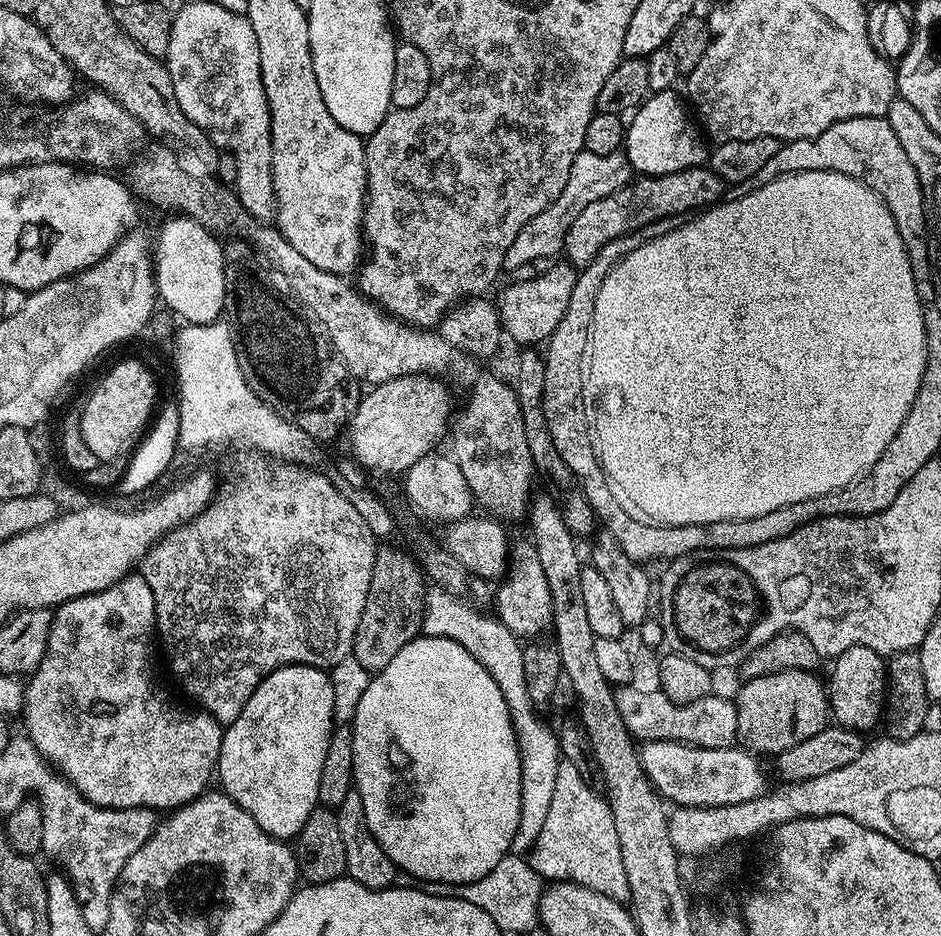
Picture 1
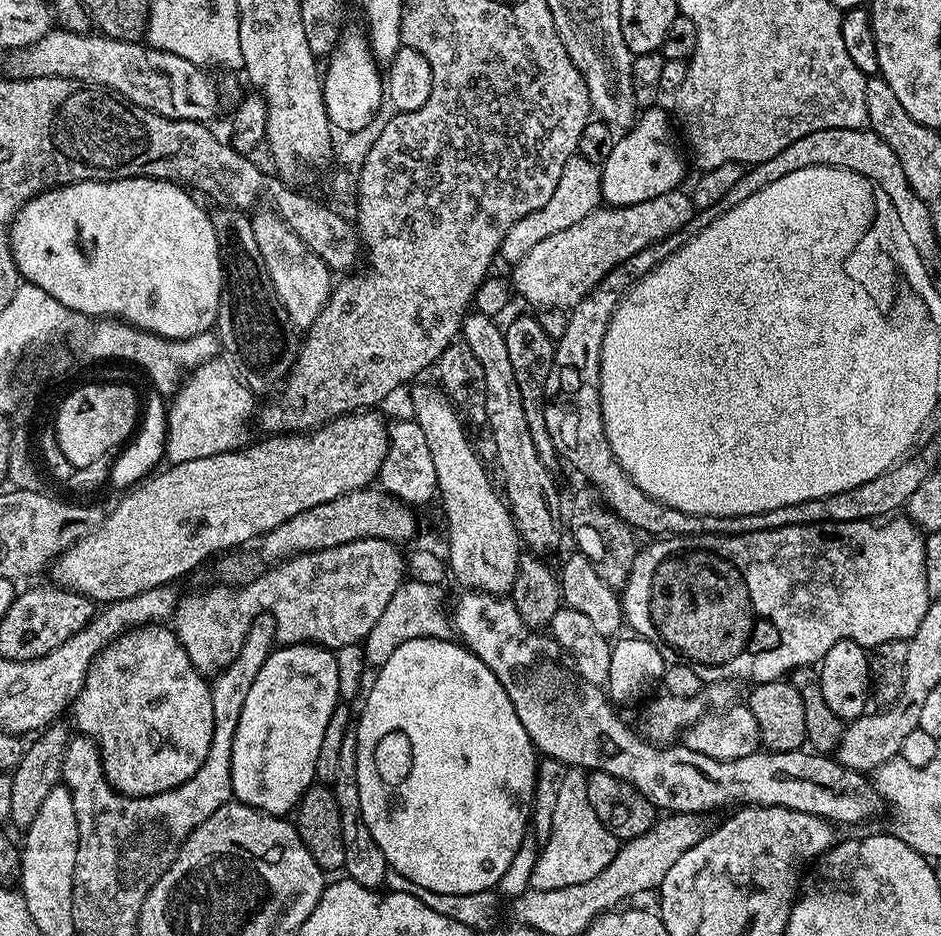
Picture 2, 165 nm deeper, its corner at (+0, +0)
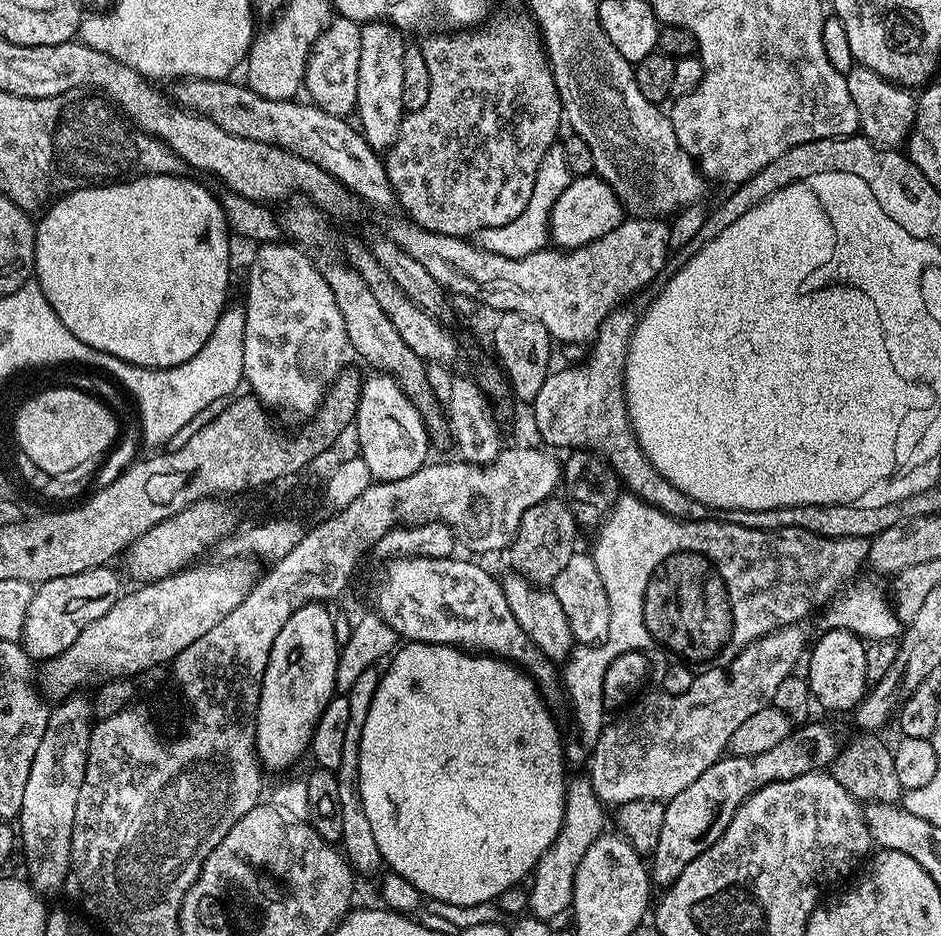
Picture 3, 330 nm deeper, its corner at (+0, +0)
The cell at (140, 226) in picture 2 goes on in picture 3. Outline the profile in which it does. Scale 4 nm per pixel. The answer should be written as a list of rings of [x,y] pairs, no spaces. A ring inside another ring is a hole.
[[[180,174],[143,175],[125,179],[123,182],[75,188],[72,192],[63,193],[47,209],[49,212],[36,224],[34,280],[40,285],[42,294],[46,294],[46,302],[50,302],[62,326],[66,326],[66,330],[70,330],[74,338],[86,342],[86,346],[94,350],[102,350],[114,358],[122,358],[126,362],[143,368],[173,368],[194,358],[194,354],[198,354],[198,350],[206,346],[206,338],[214,334],[214,326],[218,326],[220,315],[229,303],[228,236],[230,237],[230,229],[225,220],[225,209],[221,201],[216,201],[202,185],[195,184],[192,180],[183,180],[182,177],[183,175]]]

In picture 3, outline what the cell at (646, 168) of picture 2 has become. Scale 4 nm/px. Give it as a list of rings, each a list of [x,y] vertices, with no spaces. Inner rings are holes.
[[[595,173],[579,176],[568,184],[562,192],[562,197],[554,204],[549,220],[550,236],[557,247],[566,250],[580,248],[590,241],[604,237],[622,224],[625,218],[626,209],[618,193],[607,181]]]

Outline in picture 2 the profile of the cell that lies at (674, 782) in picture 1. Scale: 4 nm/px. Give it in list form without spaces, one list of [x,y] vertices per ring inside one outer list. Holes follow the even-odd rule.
[[[464,590],[459,594],[461,596],[456,600],[456,609],[453,607],[450,612],[450,619],[455,635],[459,637],[469,652],[474,653],[474,655],[495,674],[498,682],[502,682],[502,690],[506,690],[510,702],[514,702],[514,714],[518,714],[518,722],[522,722],[522,726],[526,730],[530,742],[535,746],[537,753],[539,753],[541,757],[549,756],[573,768],[583,768],[589,773],[604,771],[606,774],[612,774],[615,778],[625,780],[630,786],[641,792],[656,810],[663,810],[668,814],[705,814],[704,812],[710,808],[720,808],[723,804],[736,804],[732,806],[761,804],[762,806],[782,806],[790,810],[802,810],[802,814],[814,814],[834,824],[838,824],[838,822],[842,824],[856,824],[858,822],[864,822],[878,815],[880,812],[883,813],[886,805],[878,794],[875,783],[865,773],[848,769],[839,763],[835,757],[829,755],[818,754],[812,750],[797,750],[794,752],[769,752],[767,750],[761,750],[750,754],[746,758],[719,760],[718,758],[706,758],[706,754],[698,754],[698,750],[690,750],[680,742],[673,743],[671,746],[653,744],[652,741],[644,739],[639,731],[632,729],[631,732],[631,730],[616,717],[615,711],[617,711],[617,709],[610,703],[609,697],[605,695],[597,685],[586,682],[577,674],[576,669],[572,667],[571,663],[566,662],[564,652],[558,646],[558,642],[552,639],[551,635],[541,634],[539,631],[528,628],[526,622],[522,622],[522,618],[518,614],[516,607],[512,605],[511,599],[505,598],[504,596],[492,596],[488,592],[477,592],[475,590]]]

